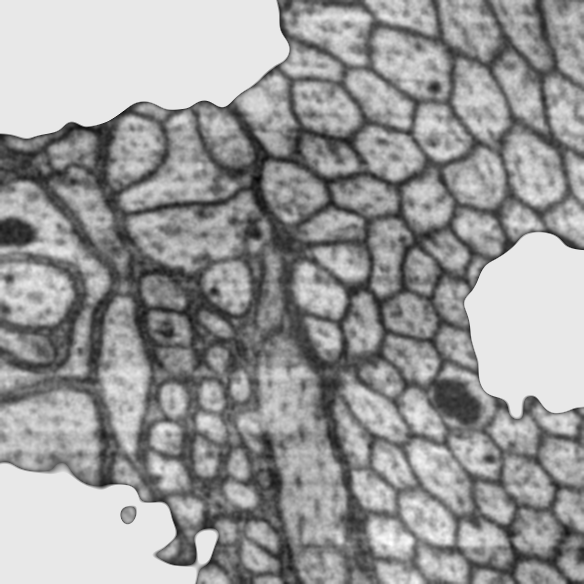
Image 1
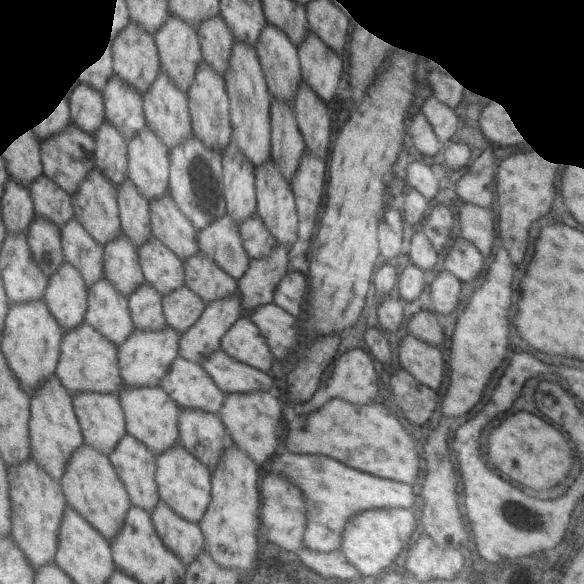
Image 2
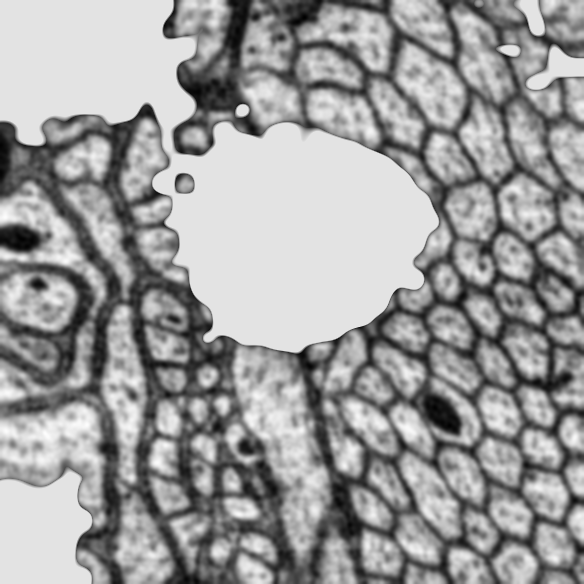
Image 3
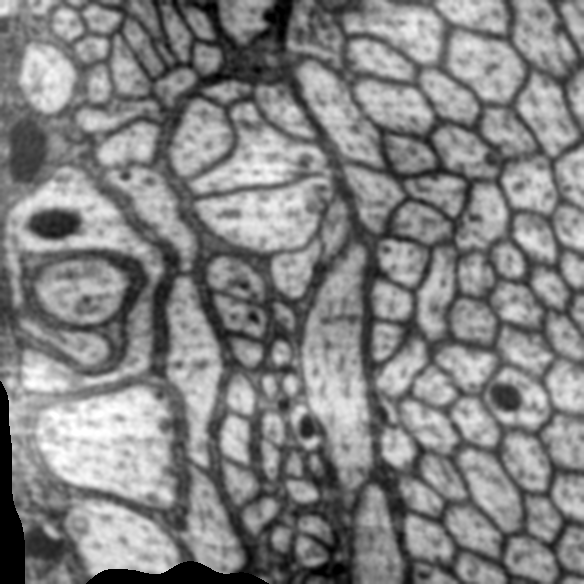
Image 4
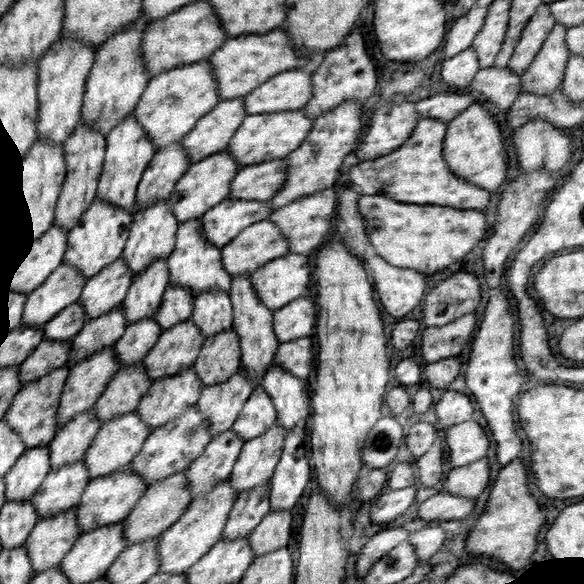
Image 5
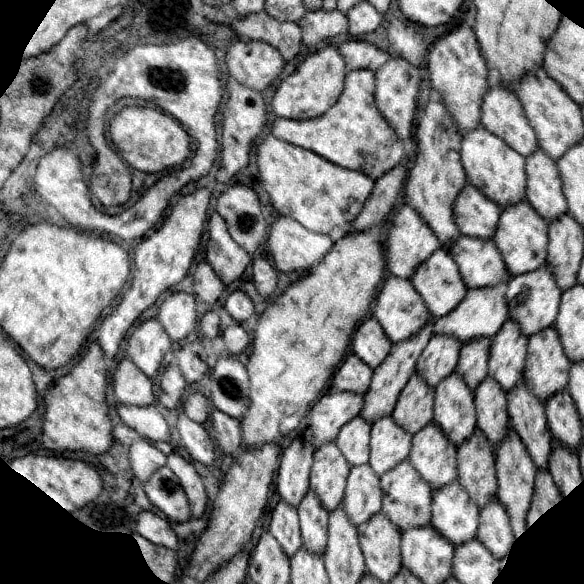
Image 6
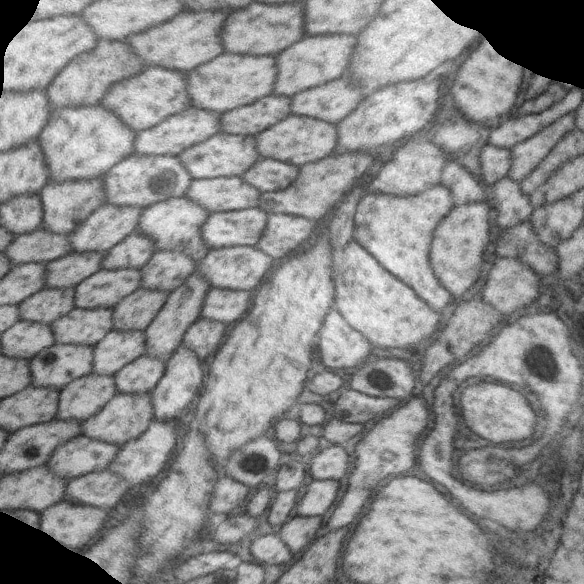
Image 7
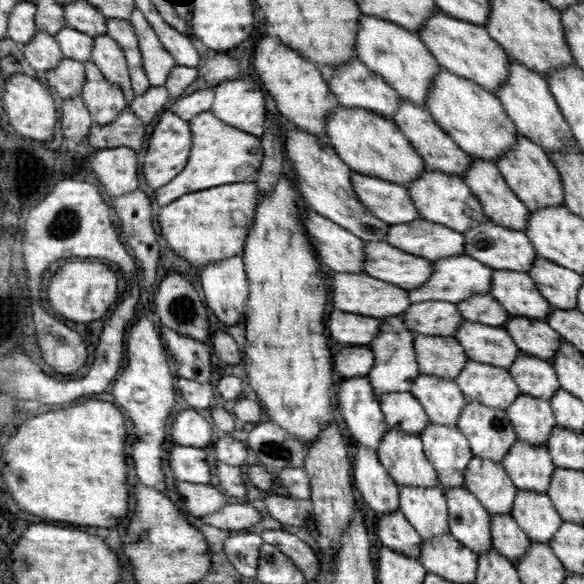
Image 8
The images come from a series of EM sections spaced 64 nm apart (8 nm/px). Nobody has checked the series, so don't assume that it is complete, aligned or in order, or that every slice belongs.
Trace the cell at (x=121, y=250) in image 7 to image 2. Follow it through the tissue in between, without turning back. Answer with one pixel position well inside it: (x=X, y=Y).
(x=144, y=303)

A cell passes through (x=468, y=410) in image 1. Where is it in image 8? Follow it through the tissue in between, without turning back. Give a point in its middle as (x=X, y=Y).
(x=492, y=438)

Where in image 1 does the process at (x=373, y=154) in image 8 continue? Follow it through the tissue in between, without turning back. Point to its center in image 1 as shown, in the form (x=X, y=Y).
(x=325, y=108)

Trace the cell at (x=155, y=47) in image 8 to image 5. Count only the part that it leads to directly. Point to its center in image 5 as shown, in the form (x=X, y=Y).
(x=487, y=41)

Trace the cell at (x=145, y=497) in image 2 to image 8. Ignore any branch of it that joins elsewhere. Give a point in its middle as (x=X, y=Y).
(x=440, y=152)

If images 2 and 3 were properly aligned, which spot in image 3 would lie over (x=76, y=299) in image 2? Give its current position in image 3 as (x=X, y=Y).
(x=501, y=253)

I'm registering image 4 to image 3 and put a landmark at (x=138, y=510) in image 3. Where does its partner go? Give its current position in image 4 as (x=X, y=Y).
(x=203, y=493)

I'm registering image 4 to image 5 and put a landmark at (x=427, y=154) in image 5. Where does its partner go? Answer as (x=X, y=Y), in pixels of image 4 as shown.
(x=254, y=135)

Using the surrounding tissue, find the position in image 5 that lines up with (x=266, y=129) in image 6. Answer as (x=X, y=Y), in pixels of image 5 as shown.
(x=484, y=210)

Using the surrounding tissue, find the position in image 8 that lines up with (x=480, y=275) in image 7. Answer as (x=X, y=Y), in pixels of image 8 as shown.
(x=137, y=167)

